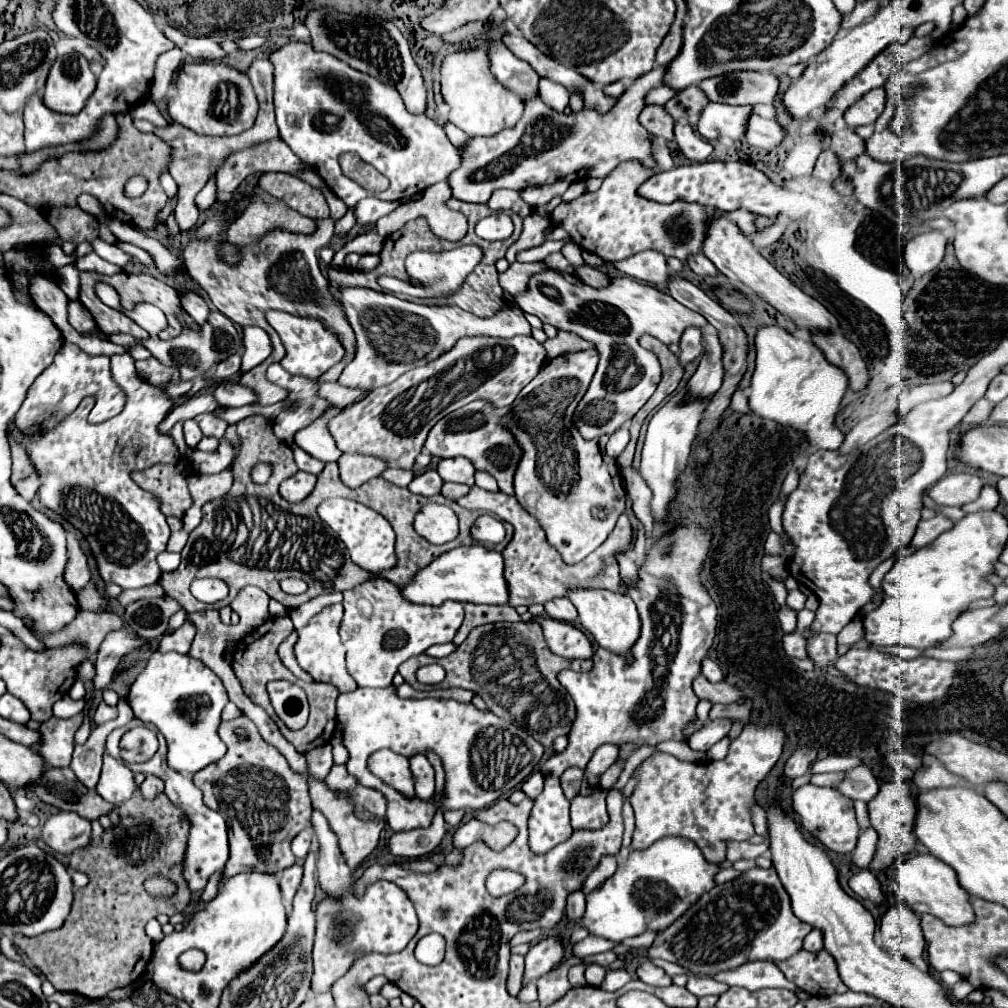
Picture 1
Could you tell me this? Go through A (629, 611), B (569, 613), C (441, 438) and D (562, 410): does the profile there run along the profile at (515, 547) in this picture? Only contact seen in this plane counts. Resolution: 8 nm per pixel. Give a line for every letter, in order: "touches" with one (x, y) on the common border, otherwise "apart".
A: touches (593, 587)
B: touches (554, 598)
C: touches (505, 493)
D: touches (552, 544)

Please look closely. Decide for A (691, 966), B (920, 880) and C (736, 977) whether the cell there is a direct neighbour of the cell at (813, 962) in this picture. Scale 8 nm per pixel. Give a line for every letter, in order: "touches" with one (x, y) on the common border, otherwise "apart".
A: touches (789, 957)
B: apart
C: touches (791, 981)

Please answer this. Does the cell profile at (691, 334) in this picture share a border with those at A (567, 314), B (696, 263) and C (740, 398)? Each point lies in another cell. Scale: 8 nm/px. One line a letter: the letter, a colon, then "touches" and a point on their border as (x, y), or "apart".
A: touches (687, 328)
B: apart
C: apart

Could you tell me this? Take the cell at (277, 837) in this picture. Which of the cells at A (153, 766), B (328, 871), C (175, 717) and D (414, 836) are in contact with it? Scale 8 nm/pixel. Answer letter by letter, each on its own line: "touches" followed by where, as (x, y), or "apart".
A: touches (221, 816)
B: touches (310, 818)
C: touches (218, 758)
D: apart

